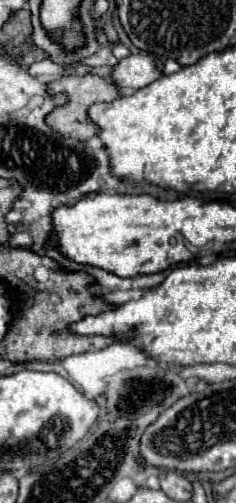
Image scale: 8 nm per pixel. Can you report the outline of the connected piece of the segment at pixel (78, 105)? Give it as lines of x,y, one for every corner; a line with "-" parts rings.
86,74
86,76
66,76
66,78
60,78
56,82
52,82
50,86
50,92
64,92
68,94
68,104
62,106
62,108
56,108
54,112
50,112
50,116
46,116
46,122
58,130
62,136
72,136
76,140
90,140
92,136
96,136
100,132
100,128
90,120
88,116
88,108
96,102
112,102
116,98
120,98
120,88
106,80
106,78
100,78
100,76
94,76
94,74

